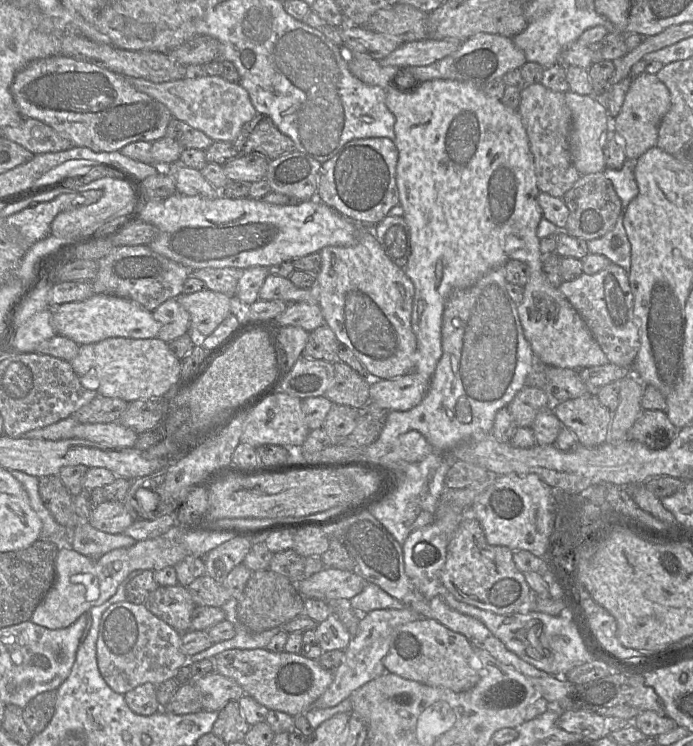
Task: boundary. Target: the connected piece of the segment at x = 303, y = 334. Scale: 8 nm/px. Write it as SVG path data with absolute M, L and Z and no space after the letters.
M283 326L277 332L276 342L278 352L285 362L288 374L296 361L303 355L309 338L309 332L298 326Z

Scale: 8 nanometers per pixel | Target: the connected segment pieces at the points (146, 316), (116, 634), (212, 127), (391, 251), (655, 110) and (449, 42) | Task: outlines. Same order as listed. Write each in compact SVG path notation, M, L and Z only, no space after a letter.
M95 294L80 302L63 303L52 309L52 324L57 335L65 336L79 345L92 344L107 338L157 338L161 328L151 311L135 301L107 294Z
M122 601L109 606L103 613L97 639L97 665L101 676L116 693L125 695L144 683L159 685L175 678L179 668L188 663L188 657L181 650L182 634L152 614L144 604Z
M204 76L199 79L180 79L162 83L142 78L126 77L138 91L164 104L172 116L206 134L213 141L233 143L242 127L253 119L257 111L248 92L239 84L225 80L222 76Z
M385 216L372 228L387 257L404 268L410 256L410 230L403 216Z
M643 72L632 78L621 111L612 120L611 127L621 141L627 159L637 160L650 148L657 146L659 125L670 105L670 92L655 74Z
M423 39L403 43L378 61L382 66L427 66L455 52L462 42L458 39Z

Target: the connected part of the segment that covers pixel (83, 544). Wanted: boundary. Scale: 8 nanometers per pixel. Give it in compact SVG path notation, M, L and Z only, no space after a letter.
M88 522L78 523L72 532L73 550L90 558L99 558L117 548L130 547L135 542L125 534L108 534L97 530Z

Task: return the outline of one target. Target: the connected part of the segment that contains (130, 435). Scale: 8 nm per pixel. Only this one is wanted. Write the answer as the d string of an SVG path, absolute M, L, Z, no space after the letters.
M119 422L78 424L72 431L72 438L123 449L134 447L138 434Z

